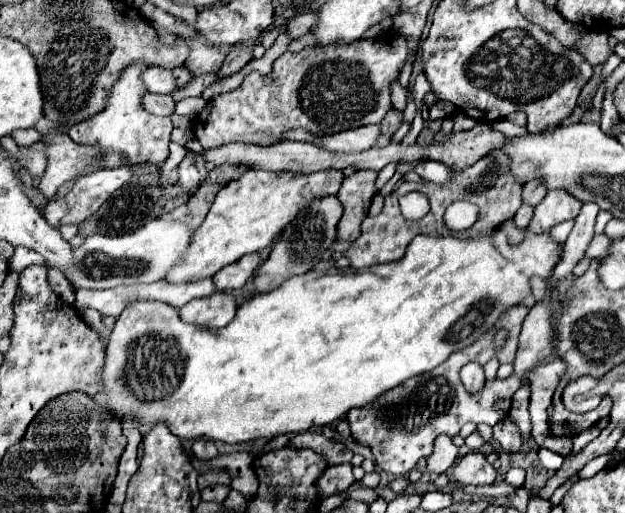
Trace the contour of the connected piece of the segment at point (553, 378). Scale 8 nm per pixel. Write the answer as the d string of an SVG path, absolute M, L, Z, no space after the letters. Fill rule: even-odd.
M554 359L550 363L540 363L528 373L528 385L532 389L532 395L530 395L532 437L540 447L546 447L560 455L570 453L572 441L570 439L548 439L548 419L544 419L544 411L550 407L552 395L564 371L566 371L566 363L562 359Z

